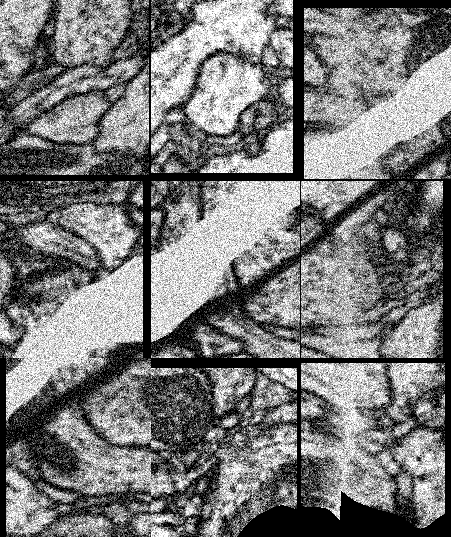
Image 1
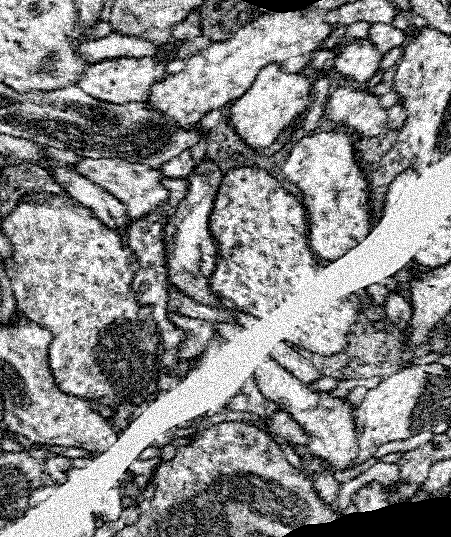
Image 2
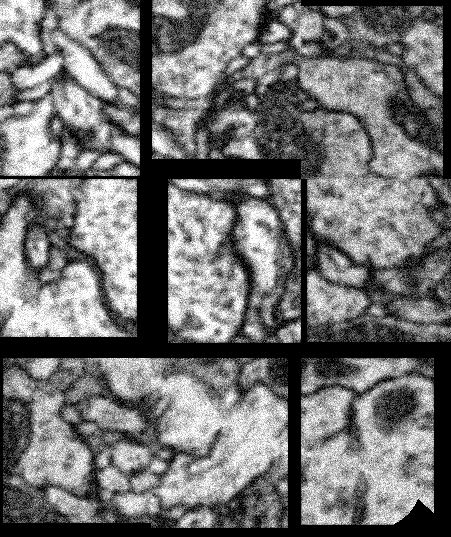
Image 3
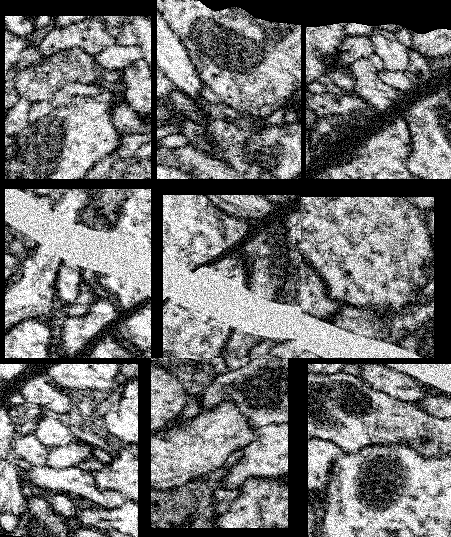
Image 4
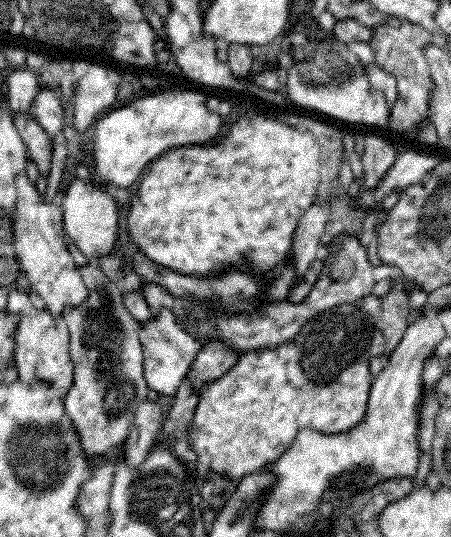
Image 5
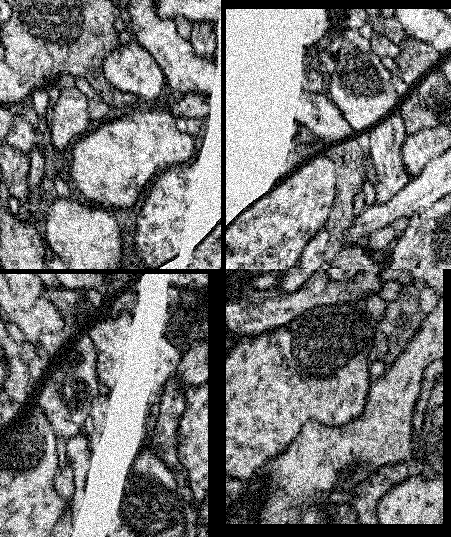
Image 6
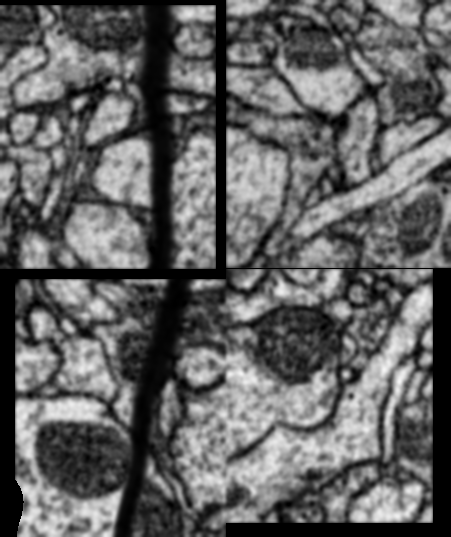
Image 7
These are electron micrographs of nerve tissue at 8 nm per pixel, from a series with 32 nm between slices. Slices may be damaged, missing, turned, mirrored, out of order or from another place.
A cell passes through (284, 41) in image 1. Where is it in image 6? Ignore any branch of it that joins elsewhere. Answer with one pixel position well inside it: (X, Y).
(24, 138)

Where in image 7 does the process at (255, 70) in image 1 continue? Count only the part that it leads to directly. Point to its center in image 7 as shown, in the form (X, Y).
(111, 242)

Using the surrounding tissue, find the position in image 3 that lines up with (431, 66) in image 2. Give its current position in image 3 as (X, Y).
(61, 456)

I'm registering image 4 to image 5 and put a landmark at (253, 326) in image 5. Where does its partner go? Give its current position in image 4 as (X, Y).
(296, 231)

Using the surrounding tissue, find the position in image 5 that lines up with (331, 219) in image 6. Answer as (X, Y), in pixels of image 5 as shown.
(321, 201)

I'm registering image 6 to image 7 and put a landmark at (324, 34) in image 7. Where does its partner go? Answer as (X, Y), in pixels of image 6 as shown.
(367, 59)

